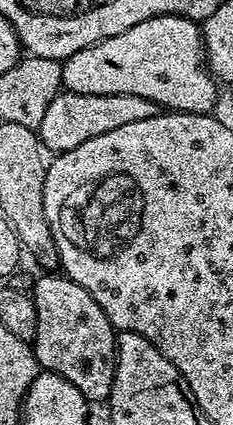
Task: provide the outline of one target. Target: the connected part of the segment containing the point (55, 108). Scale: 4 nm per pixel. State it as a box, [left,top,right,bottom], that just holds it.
[37,89,160,153]

